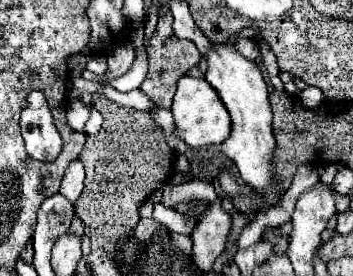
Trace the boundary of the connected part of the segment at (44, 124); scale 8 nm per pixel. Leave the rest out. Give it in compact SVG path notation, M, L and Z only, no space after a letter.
M42 92L28 94L28 108L22 110L20 118L23 139L26 140L26 152L40 162L52 162L62 152L62 136L54 128L52 112L48 108Z

